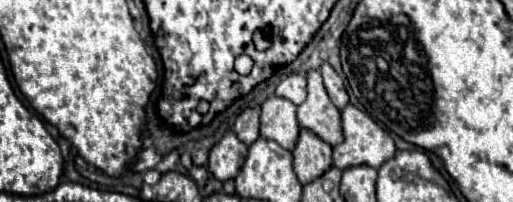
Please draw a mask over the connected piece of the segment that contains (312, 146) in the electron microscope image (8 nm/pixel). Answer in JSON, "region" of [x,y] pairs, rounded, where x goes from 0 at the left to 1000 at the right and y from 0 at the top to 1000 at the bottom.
{"region":[[[600,634],[585,644],[573,772],[573,851],[589,911],[628,871],[647,822],[647,723]]]}

